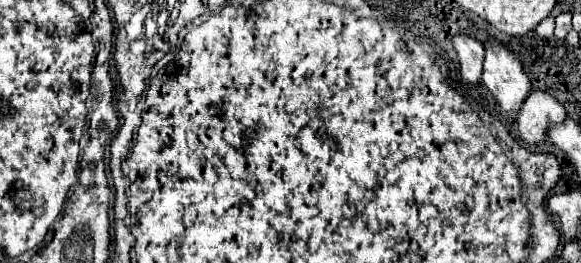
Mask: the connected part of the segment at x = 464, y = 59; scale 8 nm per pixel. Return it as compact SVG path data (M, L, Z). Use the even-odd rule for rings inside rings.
M455 34L453 48L459 56L463 82L477 84L481 80L481 74L483 74L483 58L485 58L483 44L467 34Z

